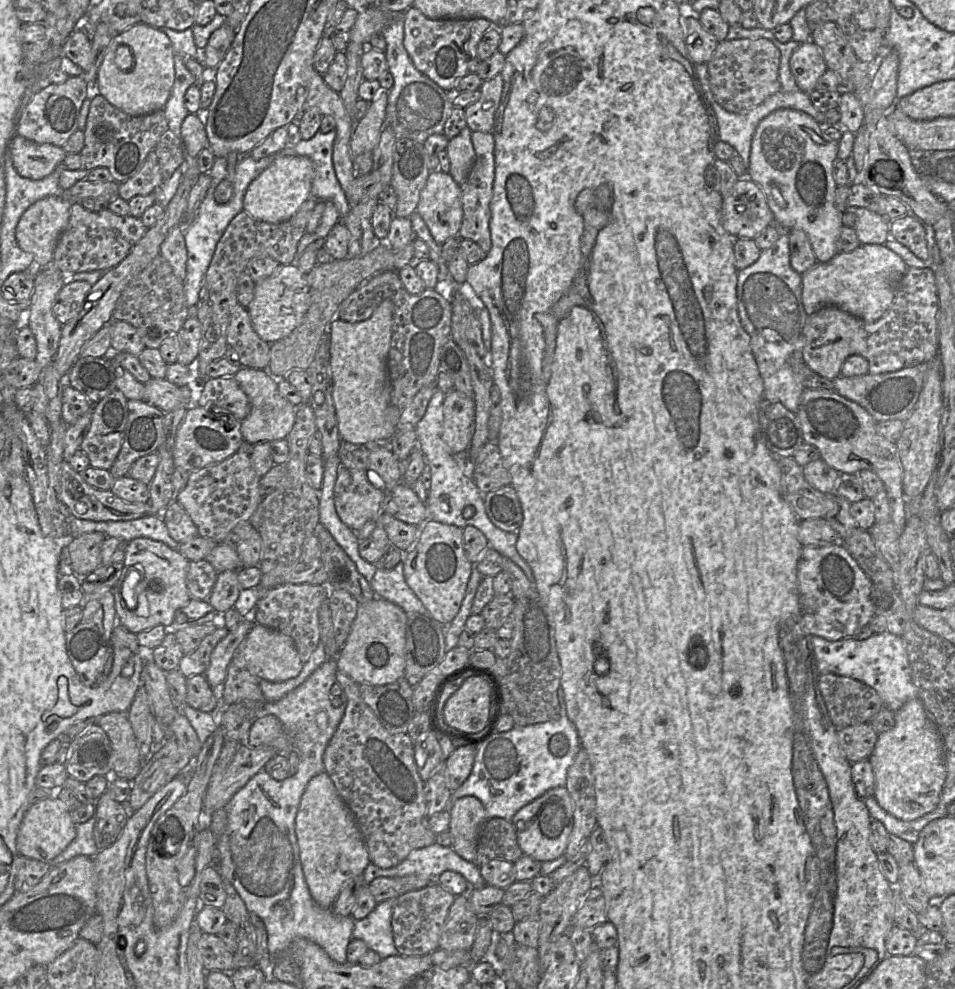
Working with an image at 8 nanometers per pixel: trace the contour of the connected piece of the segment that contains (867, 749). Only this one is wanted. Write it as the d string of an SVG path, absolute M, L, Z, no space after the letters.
M869 723L850 725L837 730L839 745L850 763L867 760L878 736Z

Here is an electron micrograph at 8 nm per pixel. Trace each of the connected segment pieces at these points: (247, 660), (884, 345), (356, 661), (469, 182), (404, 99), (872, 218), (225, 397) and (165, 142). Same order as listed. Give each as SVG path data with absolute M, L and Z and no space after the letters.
M256 622L238 646L237 653L242 656L245 668L252 675L271 682L283 682L294 678L303 667L295 643L290 636Z
M930 267L908 268L895 288L892 305L875 322L865 322L833 305L825 305L808 315L803 329L803 360L812 371L830 380L840 375L842 364L851 355L860 355L869 361L880 354L895 354L906 366L923 365L938 355L938 310L939 299L933 270Z
M374 592L373 599L358 605L357 614L351 625L351 629L347 637L347 640L344 646L342 647L342 649L340 650L340 652L338 652L337 654L337 668L338 670L346 674L348 677L350 677L352 680L354 680L358 685L369 684L372 686L382 686L382 685L390 684L390 683L395 682L400 677L404 676L405 660L406 660L405 659L405 646L406 646L406 612L397 604L390 602L386 599L377 597Z
M473 131L471 139L476 153L475 163L466 179L460 185L463 220L458 236L476 242L487 254L491 249L491 200L495 179L495 140L492 132Z
M404 15L396 19L381 32L386 41L385 56L388 70L394 78L389 90L386 107L386 125L390 126L398 138L408 138L419 143L433 134L441 134L454 108L452 93L444 91L434 81L416 69L404 47Z
M848 208L856 215L854 230L861 245L883 245L890 238L889 221L886 217L866 208Z
M233 376L205 379L197 388L194 403L209 409L212 405L228 410L239 421L250 412L250 402Z
M168 129L163 133L154 150L160 164L161 181L164 183L185 161L182 137L177 137Z

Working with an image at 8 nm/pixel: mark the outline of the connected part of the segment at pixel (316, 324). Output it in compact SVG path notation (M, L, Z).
M380 240L373 250L356 258L333 259L329 263L316 264L307 274L310 285L310 307L303 322L288 336L270 344L270 361L265 371L276 376L284 376L294 369L307 370L314 360L320 340L329 332L329 325L337 315L341 303L369 278L393 269L394 250L386 240Z

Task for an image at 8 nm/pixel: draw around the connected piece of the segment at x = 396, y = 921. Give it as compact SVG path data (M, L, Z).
M438 882L409 891L396 898L392 912L394 944L401 955L422 956L439 949L439 939L456 896Z

